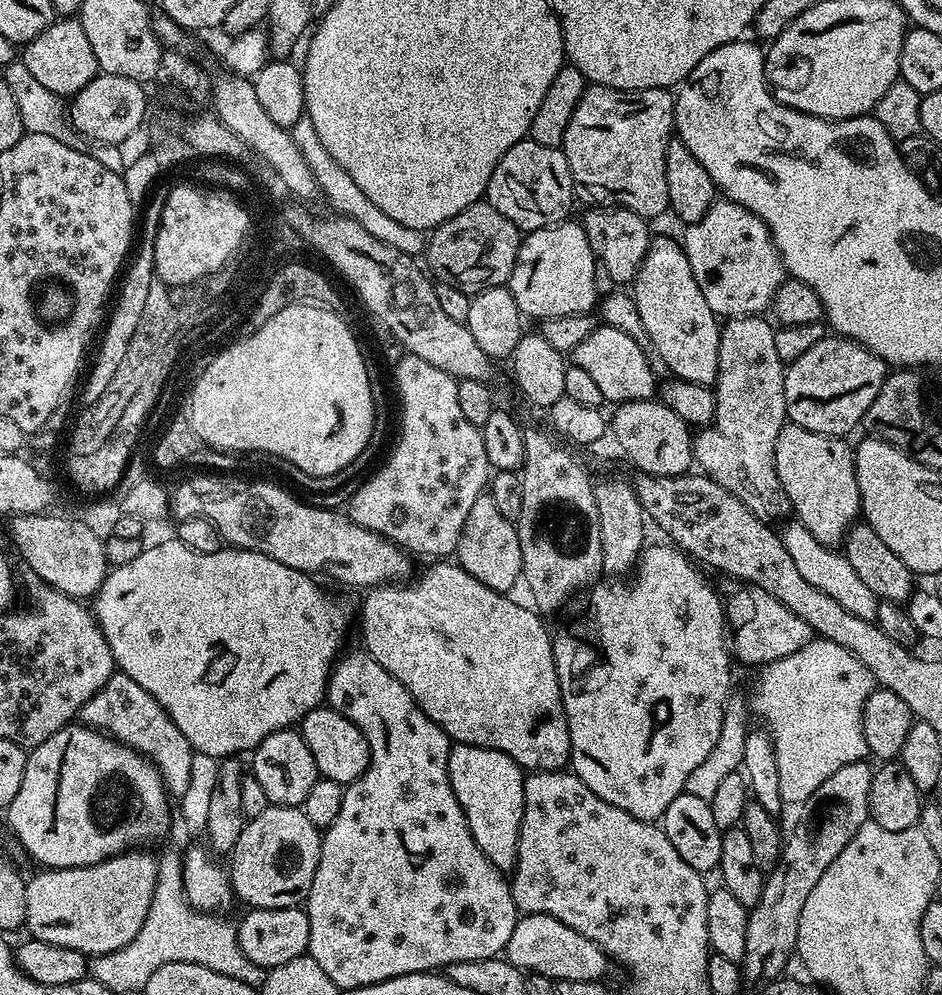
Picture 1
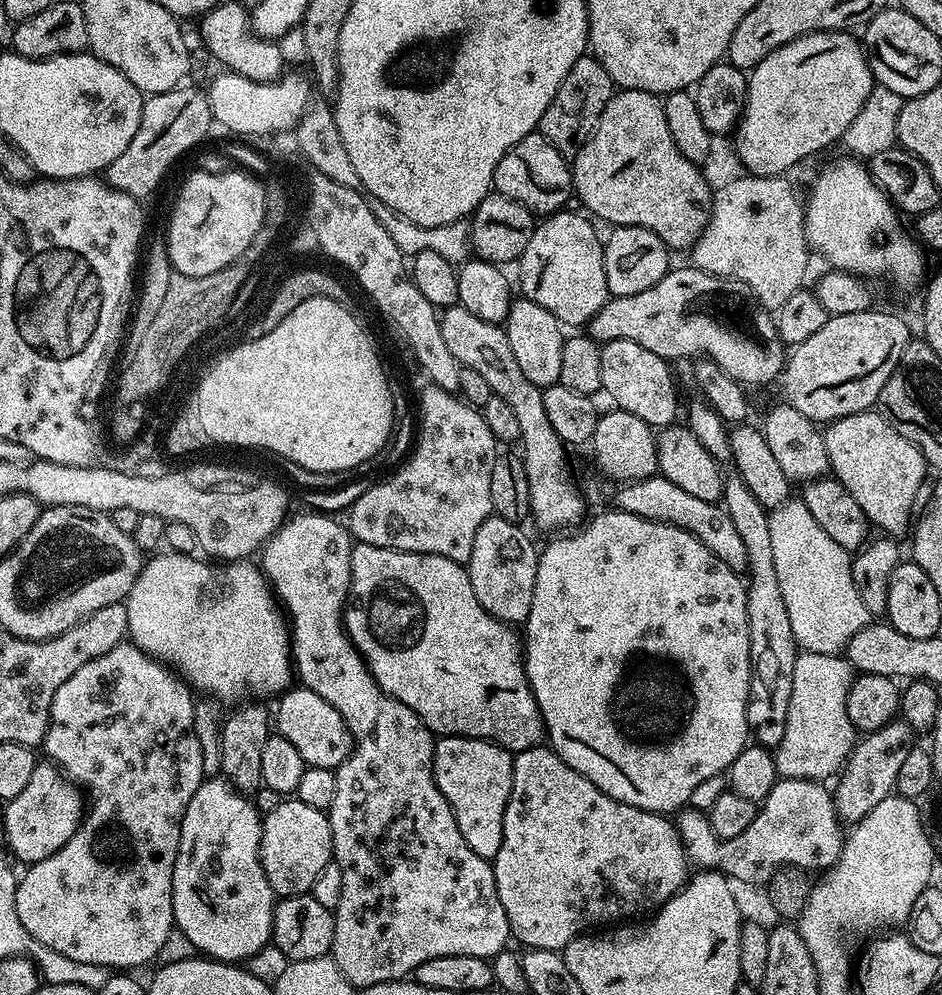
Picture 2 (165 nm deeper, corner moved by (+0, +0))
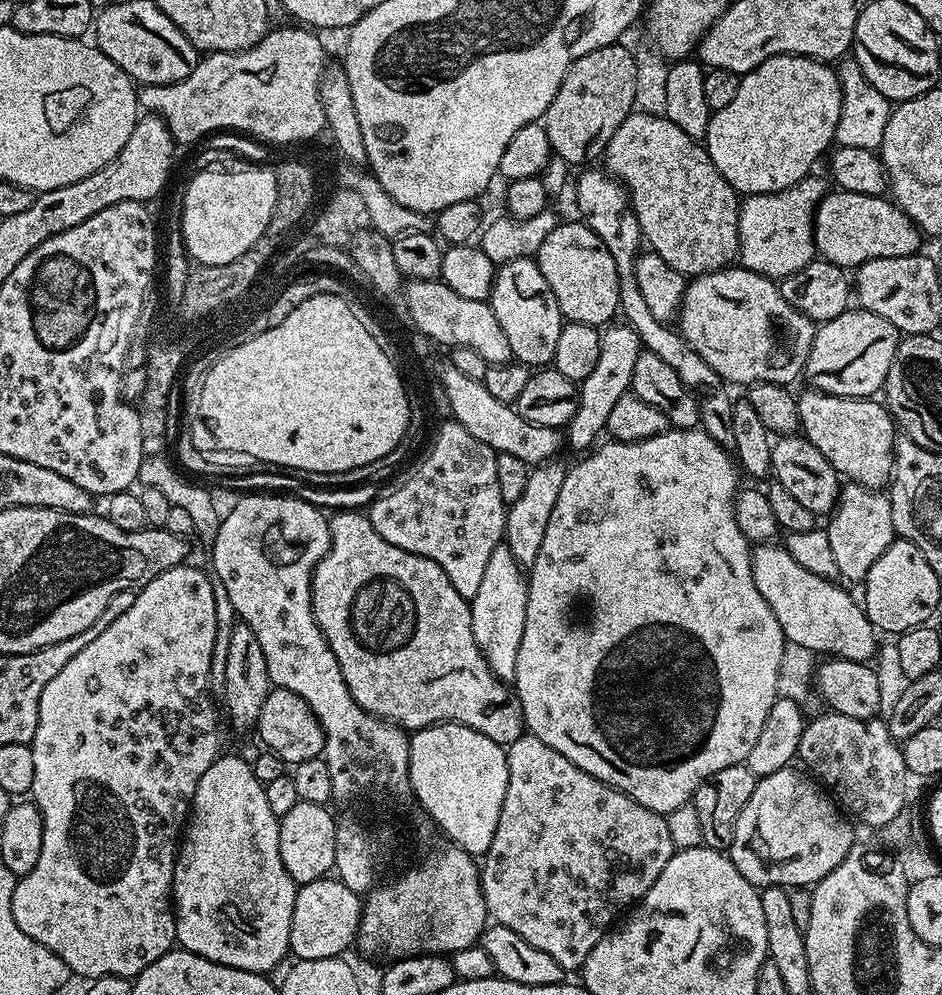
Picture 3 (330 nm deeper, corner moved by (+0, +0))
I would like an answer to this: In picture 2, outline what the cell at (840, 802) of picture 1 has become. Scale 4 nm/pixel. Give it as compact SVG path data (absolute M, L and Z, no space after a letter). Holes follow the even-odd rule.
M902 718L890 721L878 730L861 735L856 747L844 761L842 771L835 781L834 799L836 814L844 822L855 822L866 818L882 798L893 795L902 762L910 755L910 750L917 743L917 733Z

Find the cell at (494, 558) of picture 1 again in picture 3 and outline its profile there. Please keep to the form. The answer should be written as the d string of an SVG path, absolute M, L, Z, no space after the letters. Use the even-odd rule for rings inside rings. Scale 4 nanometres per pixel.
M501 542L490 554L490 563L486 565L482 583L478 586L478 594L471 600L472 613L470 626L474 630L474 642L478 642L478 650L486 658L490 670L499 680L515 681L518 670L518 646L522 646L522 630L526 630L526 602L528 601L528 582L525 573L516 563L514 554L510 554L507 544Z

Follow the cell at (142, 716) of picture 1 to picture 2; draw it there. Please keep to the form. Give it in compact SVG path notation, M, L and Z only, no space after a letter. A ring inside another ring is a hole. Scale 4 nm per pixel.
M131 642L114 646L114 650L106 650L106 654L94 658L94 662L86 662L86 666L81 666L73 676L66 678L66 682L62 682L61 688L58 689L58 694L54 694L42 751L69 780L80 786L88 784L86 796L90 803L70 842L66 842L62 850L50 854L50 858L42 858L42 862L27 865L23 869L24 876L22 872L16 885L18 918L24 929L38 942L42 942L42 946L58 950L58 954L74 958L74 962L86 962L109 970L136 970L132 968L140 968L159 957L166 938L174 931L172 875L174 862L178 858L182 818L186 814L186 806L190 806L190 798L194 798L194 790L198 790L198 786L206 778L202 770L202 746L198 746L198 738L194 734L195 709L193 689L169 665L146 655Z

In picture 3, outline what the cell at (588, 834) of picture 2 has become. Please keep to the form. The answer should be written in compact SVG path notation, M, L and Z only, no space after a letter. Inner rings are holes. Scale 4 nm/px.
M525 734L516 739L514 743L507 745L506 751L508 754L506 758L508 767L506 798L502 798L502 814L498 814L498 830L494 830L494 842L490 842L490 850L484 853L480 869L480 885L482 894L486 898L488 915L495 923L514 930L514 934L518 934L518 938L526 938L526 942L530 942L530 946L550 954L550 958L554 958L554 962L558 962L558 966L562 966L565 973L572 974L575 968L576 971L583 969L590 950L594 950L594 946L598 946L600 939L613 927L612 919L623 908L631 909L644 897L646 890L650 890L650 886L654 886L654 882L658 882L658 874L662 874L666 862L670 862L672 853L677 849L670 838L668 821L661 813L634 802L634 798L630 798L624 792L619 792L617 788L603 784L598 778L586 774L586 770L574 766L574 762L570 762L570 758L562 758L562 754L558 754L558 750L546 746L546 742L542 742L542 738Z

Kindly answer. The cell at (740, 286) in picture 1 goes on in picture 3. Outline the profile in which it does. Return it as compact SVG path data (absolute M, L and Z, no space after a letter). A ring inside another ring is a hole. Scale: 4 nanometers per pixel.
M809 174L785 191L745 197L739 212L738 260L741 267L762 273L769 279L781 280L815 259L813 222L816 207L827 192L827 181Z

